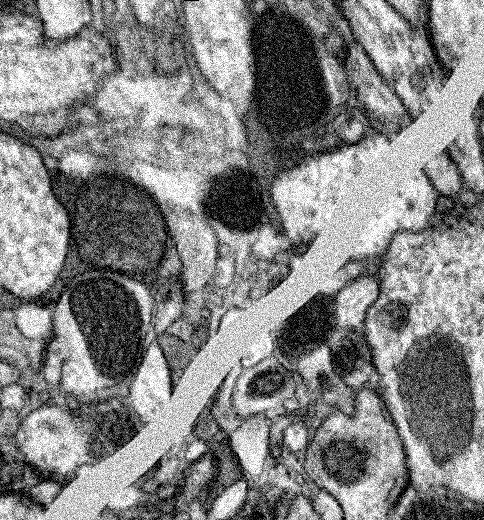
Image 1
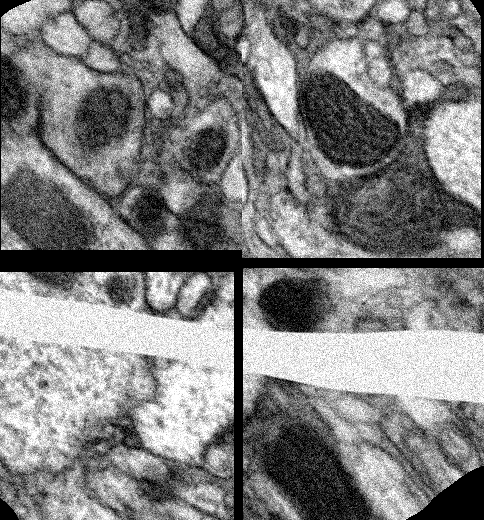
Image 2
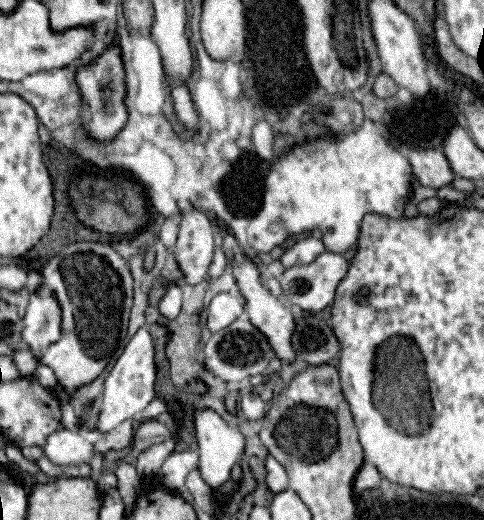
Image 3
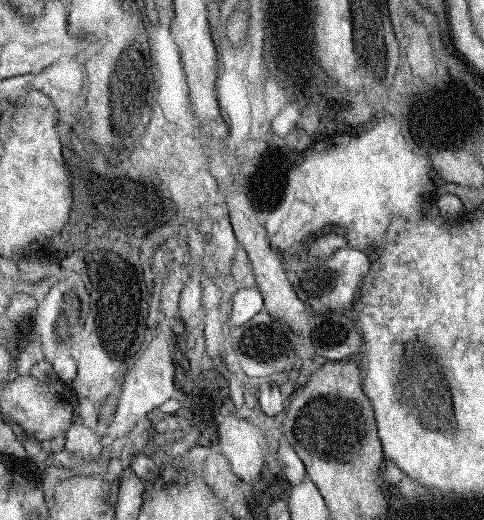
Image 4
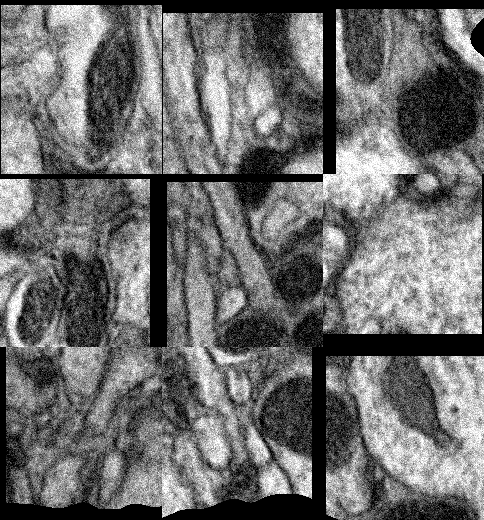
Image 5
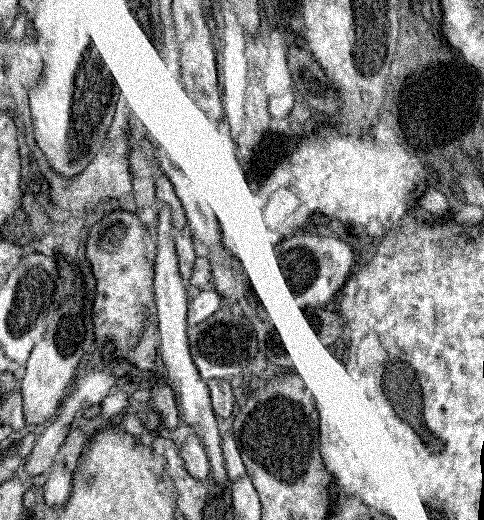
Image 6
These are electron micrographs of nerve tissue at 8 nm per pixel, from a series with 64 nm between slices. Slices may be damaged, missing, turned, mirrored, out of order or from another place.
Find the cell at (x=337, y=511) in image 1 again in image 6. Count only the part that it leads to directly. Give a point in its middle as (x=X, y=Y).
(x=234, y=463)

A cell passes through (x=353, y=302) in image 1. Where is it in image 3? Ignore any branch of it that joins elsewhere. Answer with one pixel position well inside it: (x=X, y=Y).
(x=312, y=287)

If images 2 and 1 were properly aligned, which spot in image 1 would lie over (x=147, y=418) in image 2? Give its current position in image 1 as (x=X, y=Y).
(x=418, y=217)

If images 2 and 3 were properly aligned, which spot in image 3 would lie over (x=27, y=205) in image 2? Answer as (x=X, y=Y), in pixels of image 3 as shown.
(x=406, y=408)

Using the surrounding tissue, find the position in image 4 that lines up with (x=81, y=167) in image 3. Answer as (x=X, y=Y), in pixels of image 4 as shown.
(x=101, y=161)

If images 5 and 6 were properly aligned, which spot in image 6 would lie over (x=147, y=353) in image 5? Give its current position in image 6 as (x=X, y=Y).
(x=113, y=371)

